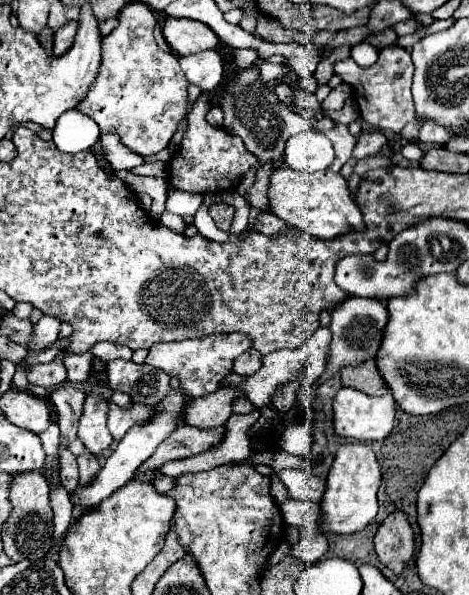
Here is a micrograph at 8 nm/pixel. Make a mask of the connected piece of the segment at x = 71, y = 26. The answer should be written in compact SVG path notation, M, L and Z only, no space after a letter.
M69 21L69 23L65 23L63 27L59 27L57 33L55 33L53 53L55 53L55 55L63 55L63 53L73 45L75 33L77 33L77 21Z

